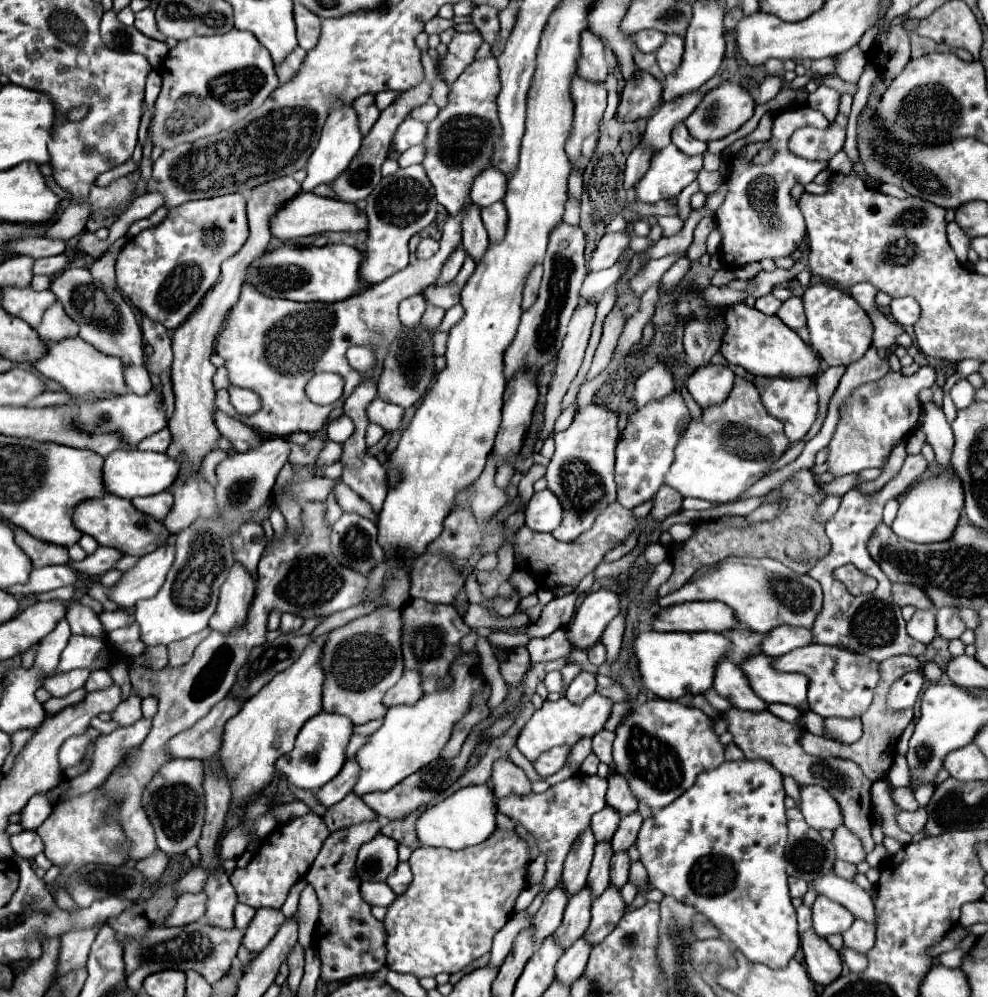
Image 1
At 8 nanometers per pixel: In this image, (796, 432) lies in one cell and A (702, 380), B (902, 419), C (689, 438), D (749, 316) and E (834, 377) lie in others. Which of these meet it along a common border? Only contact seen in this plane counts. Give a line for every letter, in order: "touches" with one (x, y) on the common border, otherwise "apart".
A: apart
B: apart
C: touches (769, 412)
D: touches (783, 377)
E: touches (817, 405)

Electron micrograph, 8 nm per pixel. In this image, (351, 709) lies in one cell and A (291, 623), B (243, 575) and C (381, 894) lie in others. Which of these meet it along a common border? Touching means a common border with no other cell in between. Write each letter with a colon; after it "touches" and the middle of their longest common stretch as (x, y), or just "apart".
A: apart
B: apart
C: apart

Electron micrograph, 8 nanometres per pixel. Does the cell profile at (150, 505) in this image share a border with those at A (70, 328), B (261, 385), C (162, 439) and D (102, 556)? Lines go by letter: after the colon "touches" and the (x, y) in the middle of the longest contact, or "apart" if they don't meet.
A: apart
B: apart
C: apart
D: apart

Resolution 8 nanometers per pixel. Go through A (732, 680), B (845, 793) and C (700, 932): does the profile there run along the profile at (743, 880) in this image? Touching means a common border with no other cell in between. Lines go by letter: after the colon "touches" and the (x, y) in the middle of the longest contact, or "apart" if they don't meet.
A: apart
B: touches (766, 762)
C: touches (710, 922)

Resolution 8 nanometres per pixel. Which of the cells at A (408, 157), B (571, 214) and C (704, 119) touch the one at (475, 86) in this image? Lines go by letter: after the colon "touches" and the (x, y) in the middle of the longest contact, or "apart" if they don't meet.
A: touches (423, 153)
B: apart
C: apart

